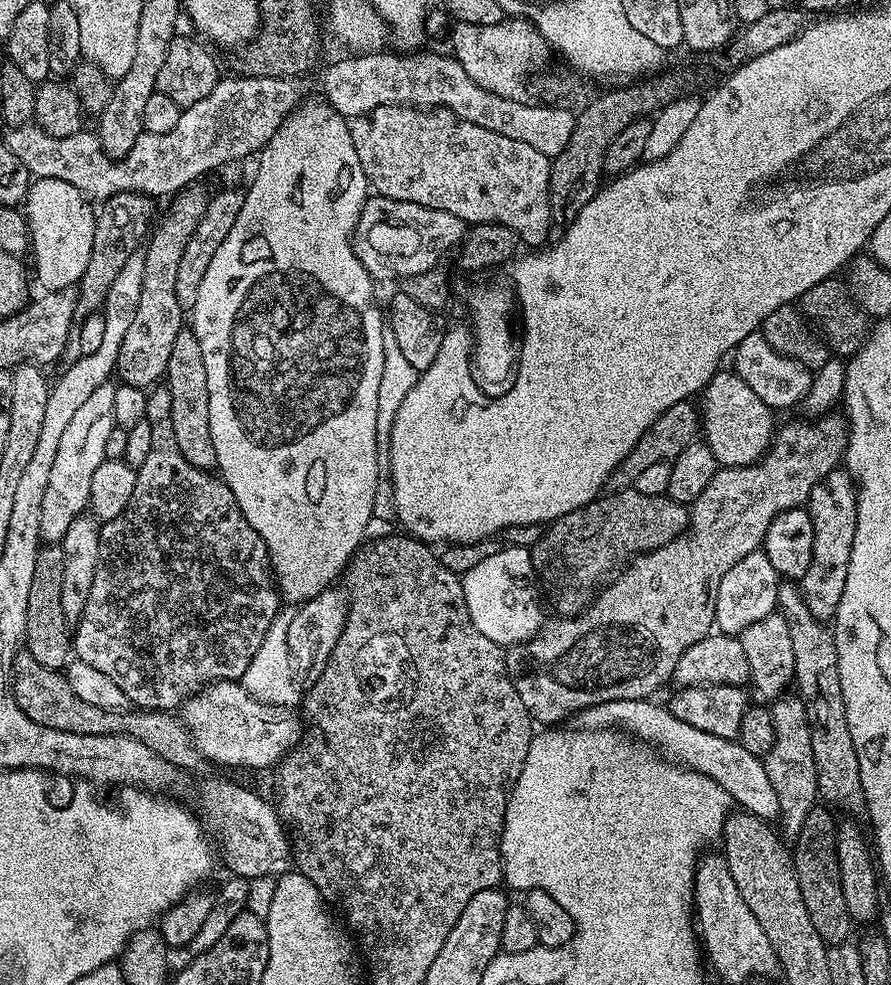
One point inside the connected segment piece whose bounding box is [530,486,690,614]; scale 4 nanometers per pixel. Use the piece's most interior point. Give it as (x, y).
(574, 554)

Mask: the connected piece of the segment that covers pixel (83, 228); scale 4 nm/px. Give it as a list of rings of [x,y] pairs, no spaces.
[[[42,178],[33,179],[29,183],[22,213],[28,225],[34,280],[41,284],[41,289],[53,292],[79,285],[86,266],[89,265],[90,250],[93,249],[97,213],[91,207],[93,205],[88,197],[70,186],[70,182],[62,182],[58,178]]]

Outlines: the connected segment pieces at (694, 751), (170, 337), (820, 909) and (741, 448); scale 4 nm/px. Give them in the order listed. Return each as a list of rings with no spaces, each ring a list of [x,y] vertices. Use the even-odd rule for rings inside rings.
[[[649,698],[611,700],[595,704],[578,714],[579,727],[589,732],[599,728],[623,730],[655,746],[662,753],[663,759],[681,768],[699,772],[701,776],[714,778],[714,782],[718,782],[718,786],[731,794],[733,801],[743,811],[752,812],[769,822],[779,817],[778,794],[774,794],[774,782],[770,782],[770,774],[766,774],[766,766],[761,757],[750,754],[750,750],[740,745],[739,739],[727,740],[718,738],[718,734],[706,734],[706,730],[694,730],[694,726],[682,722],[682,718],[674,718],[674,714],[663,703],[655,704],[656,702]]]
[[[189,186],[184,191],[175,193],[170,200],[172,205],[168,208],[168,217],[160,225],[157,223],[147,237],[142,252],[142,298],[138,298],[134,322],[130,322],[126,338],[122,338],[122,350],[118,350],[115,375],[120,376],[123,383],[148,390],[164,380],[174,338],[178,338],[186,324],[185,309],[178,306],[178,297],[174,294],[174,277],[182,263],[182,250],[186,250],[186,242],[190,242],[194,226],[198,226],[206,214],[209,199],[209,193],[204,193],[200,186]]]
[[[814,806],[806,814],[806,818],[802,822],[802,830],[794,837],[794,851],[792,852],[792,860],[796,863],[796,873],[798,874],[798,886],[802,890],[802,902],[806,902],[806,911],[810,914],[810,922],[814,922],[814,930],[818,930],[818,934],[824,939],[825,944],[831,946],[833,944],[843,944],[849,939],[848,936],[854,929],[854,922],[850,918],[850,914],[846,910],[846,897],[842,895],[842,874],[838,874],[838,850],[836,849],[836,826],[838,823],[837,817],[832,817],[833,813],[827,807]]]
[[[717,371],[702,393],[702,399],[704,399],[704,408],[702,404],[702,440],[714,454],[717,465],[725,468],[737,468],[761,460],[765,452],[768,451],[768,447],[772,445],[774,435],[772,416],[774,416],[774,412],[773,409],[766,406],[766,402],[762,402],[762,398],[758,398],[758,394],[754,394],[754,390],[750,390],[750,386],[746,386],[746,382],[742,382],[742,378],[736,375],[735,371],[724,371]]]

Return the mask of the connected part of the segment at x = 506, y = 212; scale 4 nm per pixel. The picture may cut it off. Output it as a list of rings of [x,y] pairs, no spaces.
[[[410,104],[378,106],[367,116],[355,117],[350,127],[354,150],[358,150],[358,162],[373,193],[434,210],[446,210],[446,214],[462,218],[468,226],[501,224],[514,230],[523,243],[525,240],[532,244],[528,246],[543,245],[548,231],[553,231],[550,210],[552,161],[546,154],[534,150],[534,146],[494,134],[494,130],[486,130],[486,126],[474,126],[474,122],[460,119],[448,108],[425,110]]]

